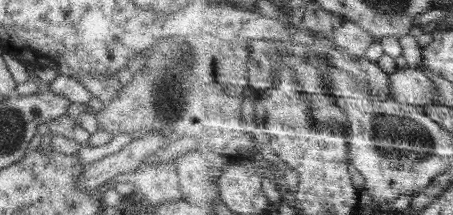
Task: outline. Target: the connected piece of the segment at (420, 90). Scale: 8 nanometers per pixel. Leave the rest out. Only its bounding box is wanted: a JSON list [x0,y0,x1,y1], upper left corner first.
[390,68,437,106]

